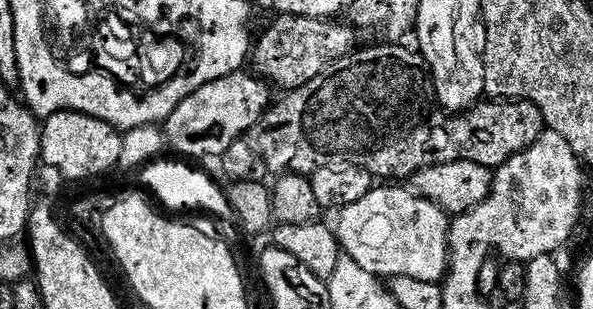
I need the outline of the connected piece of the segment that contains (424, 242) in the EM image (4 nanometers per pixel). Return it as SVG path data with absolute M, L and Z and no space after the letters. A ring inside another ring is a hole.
M381 184L376 188L372 188L367 192L361 200L351 204L349 207L342 209L340 211L337 226L335 225L335 233L337 235L337 241L341 243L342 251L347 255L351 260L355 260L355 264L359 264L359 268L363 268L367 272L377 275L378 278L382 280L390 280L395 277L410 277L412 280L425 281L432 283L440 283L442 279L446 276L446 267L449 265L449 227L450 227L450 215L447 214L444 210L437 206L433 202L429 202L428 199L423 198L420 194L414 192L412 189L407 188L404 190L404 185L401 184Z

